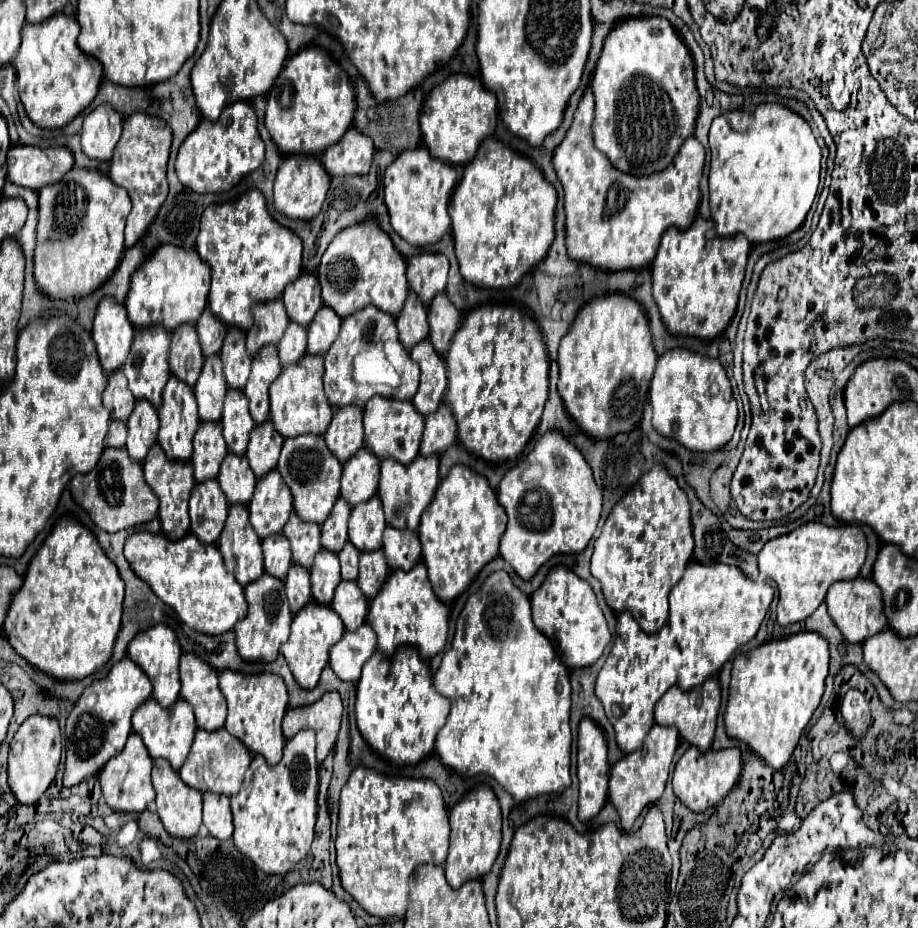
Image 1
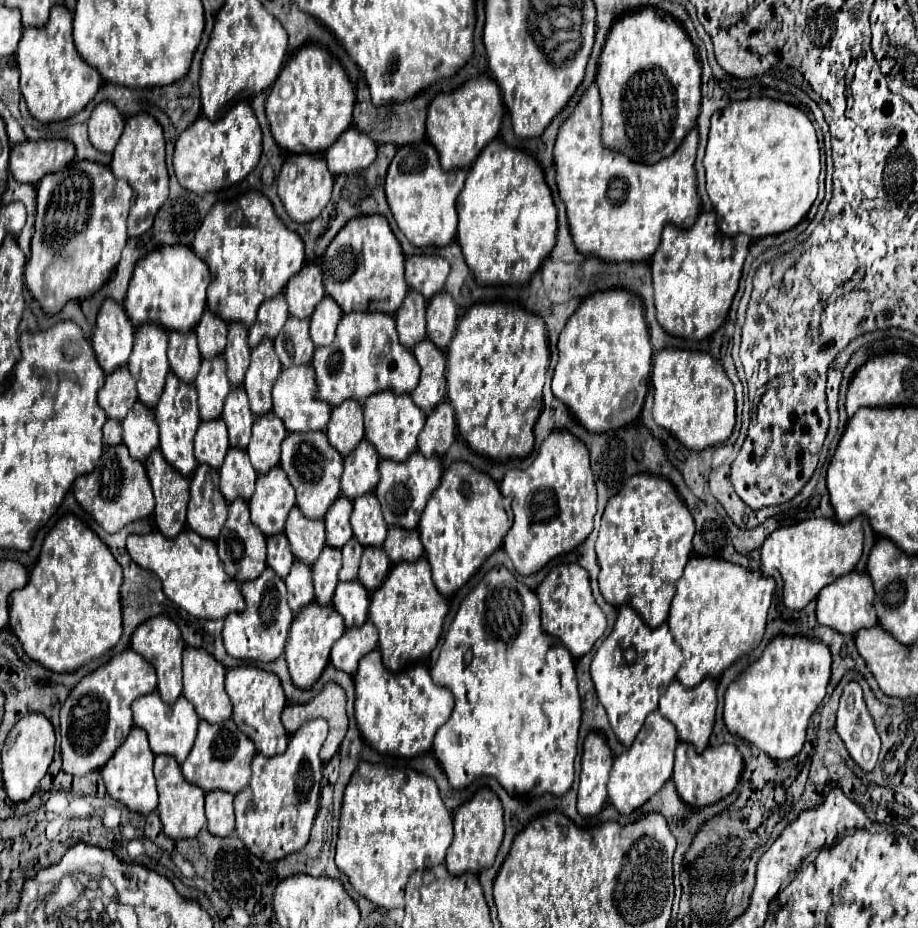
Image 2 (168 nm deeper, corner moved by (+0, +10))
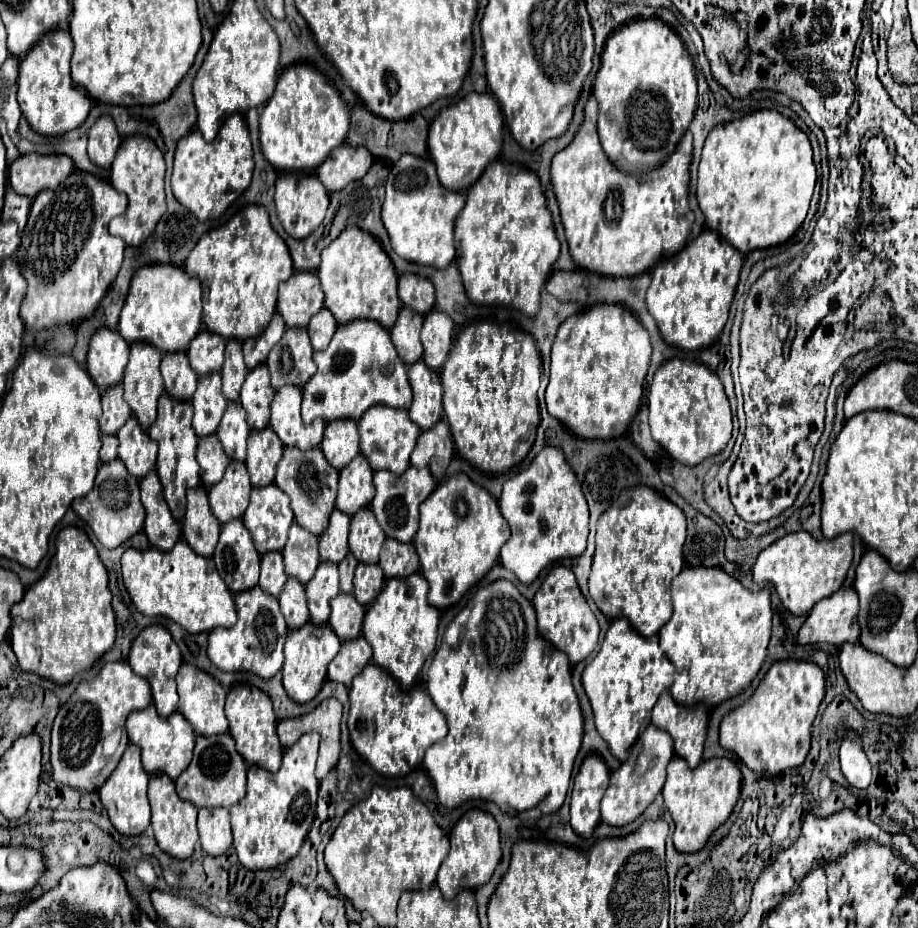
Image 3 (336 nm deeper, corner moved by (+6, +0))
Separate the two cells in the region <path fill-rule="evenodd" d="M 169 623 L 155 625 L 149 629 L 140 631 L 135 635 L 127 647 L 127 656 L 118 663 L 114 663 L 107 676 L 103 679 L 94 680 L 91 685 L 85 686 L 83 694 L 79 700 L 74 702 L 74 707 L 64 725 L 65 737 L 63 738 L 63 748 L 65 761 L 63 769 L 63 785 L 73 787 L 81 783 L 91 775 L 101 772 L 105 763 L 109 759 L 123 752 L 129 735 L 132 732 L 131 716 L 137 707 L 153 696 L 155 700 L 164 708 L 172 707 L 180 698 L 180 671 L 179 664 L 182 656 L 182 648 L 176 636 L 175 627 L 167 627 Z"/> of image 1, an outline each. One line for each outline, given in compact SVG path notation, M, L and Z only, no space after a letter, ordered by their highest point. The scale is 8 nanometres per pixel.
M169 623L155 625L140 631L135 635L127 647L127 656L131 658L140 669L143 669L152 684L152 696L164 708L172 707L180 698L180 671L179 664L182 648L176 636L175 627L167 627Z
M128 656L114 663L105 678L94 680L91 685L85 686L83 694L68 713L63 728L65 767L62 782L66 788L81 783L91 775L99 774L109 759L123 752L132 732L132 713L150 697L151 680Z

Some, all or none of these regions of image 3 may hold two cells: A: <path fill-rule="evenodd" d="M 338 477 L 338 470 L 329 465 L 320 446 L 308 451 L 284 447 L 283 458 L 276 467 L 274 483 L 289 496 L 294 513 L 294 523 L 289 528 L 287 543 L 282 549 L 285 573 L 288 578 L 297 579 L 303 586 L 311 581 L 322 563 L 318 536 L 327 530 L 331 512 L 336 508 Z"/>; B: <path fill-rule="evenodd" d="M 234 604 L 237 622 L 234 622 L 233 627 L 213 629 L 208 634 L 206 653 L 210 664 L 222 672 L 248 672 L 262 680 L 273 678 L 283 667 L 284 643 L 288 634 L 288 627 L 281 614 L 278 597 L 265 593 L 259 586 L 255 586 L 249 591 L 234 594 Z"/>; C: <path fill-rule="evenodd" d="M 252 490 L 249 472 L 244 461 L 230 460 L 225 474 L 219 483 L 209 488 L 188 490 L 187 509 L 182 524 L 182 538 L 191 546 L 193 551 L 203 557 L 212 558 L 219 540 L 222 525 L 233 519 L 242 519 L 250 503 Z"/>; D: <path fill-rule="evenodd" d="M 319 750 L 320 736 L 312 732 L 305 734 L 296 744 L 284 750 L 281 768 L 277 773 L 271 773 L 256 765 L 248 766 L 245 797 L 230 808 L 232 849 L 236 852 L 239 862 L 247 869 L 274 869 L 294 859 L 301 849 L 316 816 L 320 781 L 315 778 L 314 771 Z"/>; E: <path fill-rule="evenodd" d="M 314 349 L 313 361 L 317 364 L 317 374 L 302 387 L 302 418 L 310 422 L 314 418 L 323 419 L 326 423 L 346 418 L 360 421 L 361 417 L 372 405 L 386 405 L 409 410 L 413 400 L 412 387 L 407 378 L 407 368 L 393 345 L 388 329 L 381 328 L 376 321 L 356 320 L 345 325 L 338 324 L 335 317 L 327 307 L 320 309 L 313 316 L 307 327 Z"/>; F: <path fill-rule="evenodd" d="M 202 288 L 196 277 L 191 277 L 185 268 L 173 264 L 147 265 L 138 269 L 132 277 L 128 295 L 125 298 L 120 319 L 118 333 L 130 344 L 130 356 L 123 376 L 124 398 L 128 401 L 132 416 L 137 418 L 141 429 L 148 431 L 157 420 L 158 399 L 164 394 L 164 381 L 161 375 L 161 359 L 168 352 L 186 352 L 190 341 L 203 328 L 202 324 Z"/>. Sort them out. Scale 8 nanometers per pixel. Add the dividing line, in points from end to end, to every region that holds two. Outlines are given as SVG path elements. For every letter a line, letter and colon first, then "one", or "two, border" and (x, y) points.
A: two, border (294, 522), (297, 522), (317, 536)
B: one
C: two, border (206, 488), (206, 497), (210, 511), (221, 525)
D: one
E: two, border (338, 324), (328, 345), (321, 350), (314, 351)
F: two, border (130, 344), (137, 340), (148, 341), (163, 354)

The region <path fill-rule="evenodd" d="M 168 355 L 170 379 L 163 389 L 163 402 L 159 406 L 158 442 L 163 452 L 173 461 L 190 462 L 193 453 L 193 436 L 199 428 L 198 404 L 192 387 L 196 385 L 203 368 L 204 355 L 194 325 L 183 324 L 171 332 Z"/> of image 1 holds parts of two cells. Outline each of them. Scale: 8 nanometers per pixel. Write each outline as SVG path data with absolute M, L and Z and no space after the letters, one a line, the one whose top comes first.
M183 324L171 332L168 355L169 372L189 387L196 385L203 368L204 355L194 325Z
M170 376L163 389L163 402L159 406L158 420L160 425L157 444L162 447L163 452L173 461L190 462L193 453L193 436L200 424L198 404L193 389L175 376Z

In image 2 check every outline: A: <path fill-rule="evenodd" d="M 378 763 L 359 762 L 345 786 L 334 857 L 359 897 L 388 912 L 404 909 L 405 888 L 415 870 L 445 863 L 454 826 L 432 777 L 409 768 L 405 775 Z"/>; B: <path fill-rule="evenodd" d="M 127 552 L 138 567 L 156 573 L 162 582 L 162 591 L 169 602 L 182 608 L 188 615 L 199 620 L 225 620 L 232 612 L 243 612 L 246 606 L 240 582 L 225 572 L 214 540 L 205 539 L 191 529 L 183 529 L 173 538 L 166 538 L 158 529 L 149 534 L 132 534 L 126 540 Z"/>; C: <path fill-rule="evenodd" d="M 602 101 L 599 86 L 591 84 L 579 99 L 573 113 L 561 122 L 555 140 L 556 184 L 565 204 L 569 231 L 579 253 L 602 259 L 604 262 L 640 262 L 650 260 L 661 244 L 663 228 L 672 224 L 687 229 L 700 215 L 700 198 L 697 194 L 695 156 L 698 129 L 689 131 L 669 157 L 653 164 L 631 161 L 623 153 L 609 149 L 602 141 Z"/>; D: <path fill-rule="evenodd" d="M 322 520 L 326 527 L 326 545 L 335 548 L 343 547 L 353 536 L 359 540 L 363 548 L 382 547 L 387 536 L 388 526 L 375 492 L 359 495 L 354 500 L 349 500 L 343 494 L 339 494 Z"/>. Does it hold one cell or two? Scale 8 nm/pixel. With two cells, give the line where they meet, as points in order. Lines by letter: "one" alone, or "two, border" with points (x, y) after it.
A: one
B: one
C: one
D: two, border (352, 500), (349, 521), (354, 535)

